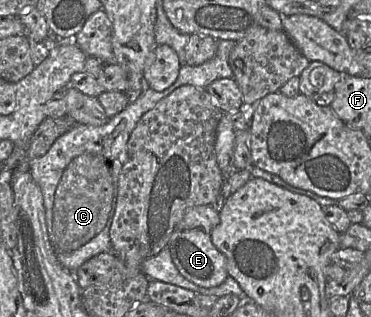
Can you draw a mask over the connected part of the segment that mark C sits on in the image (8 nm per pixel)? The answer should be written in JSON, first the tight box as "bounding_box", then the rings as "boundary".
{"bounding_box":[29,40,236,272],"boundary":[[[218,40],[217,51],[212,59],[197,66],[182,64],[176,81],[169,88],[164,91],[155,91],[148,87],[141,96],[129,103],[126,108],[105,124],[76,124],[56,138],[45,155],[29,161],[32,179],[40,187],[43,195],[46,224],[52,249],[66,269],[74,272],[90,258],[111,250],[109,231],[117,204],[119,174],[126,161],[129,138],[141,117],[182,85],[193,85],[205,89],[218,79],[232,78],[233,72],[229,65],[229,55],[235,44],[236,41],[233,40]]]}

